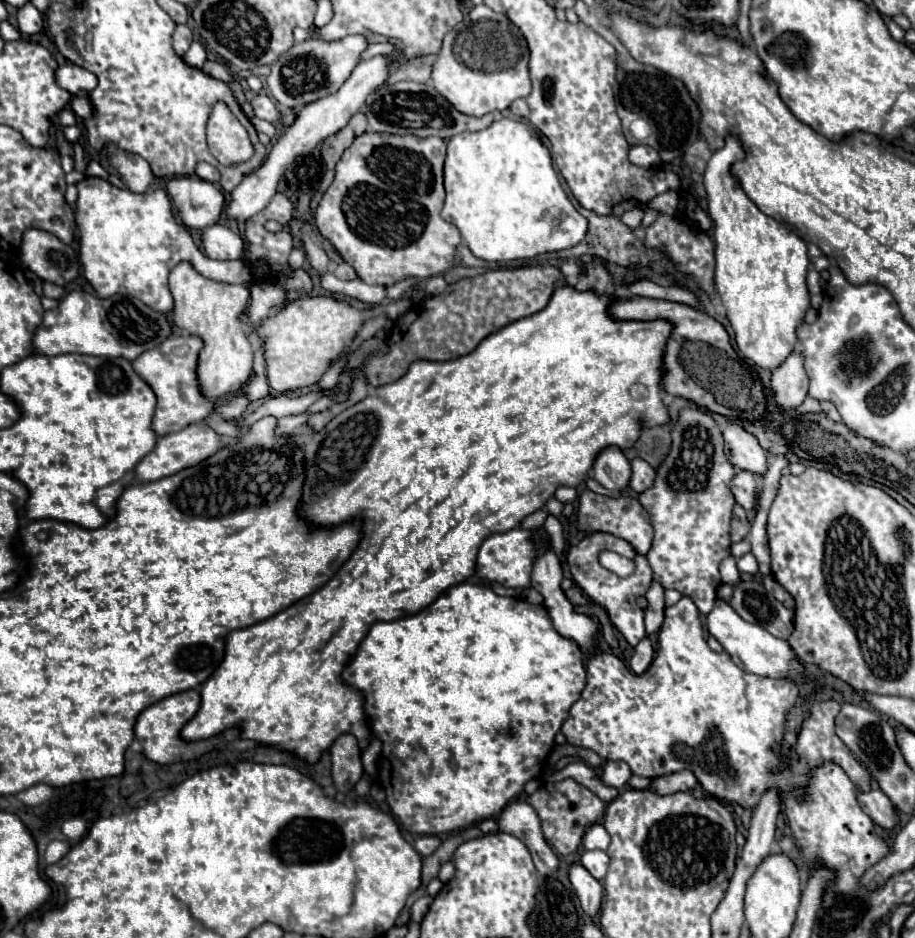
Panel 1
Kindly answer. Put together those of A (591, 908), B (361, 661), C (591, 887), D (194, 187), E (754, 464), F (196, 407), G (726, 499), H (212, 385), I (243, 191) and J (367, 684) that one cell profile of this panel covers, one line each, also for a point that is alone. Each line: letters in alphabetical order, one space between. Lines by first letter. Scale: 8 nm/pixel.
A C
B J
D
E
F
G
H
I

